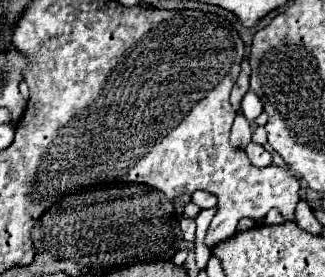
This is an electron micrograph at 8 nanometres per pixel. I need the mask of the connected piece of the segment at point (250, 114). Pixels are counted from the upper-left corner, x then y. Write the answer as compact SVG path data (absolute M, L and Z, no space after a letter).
M252 90L246 92L246 96L242 98L240 112L244 114L244 118L246 118L248 122L254 122L254 120L262 114L262 102L260 102L260 98L258 98Z

